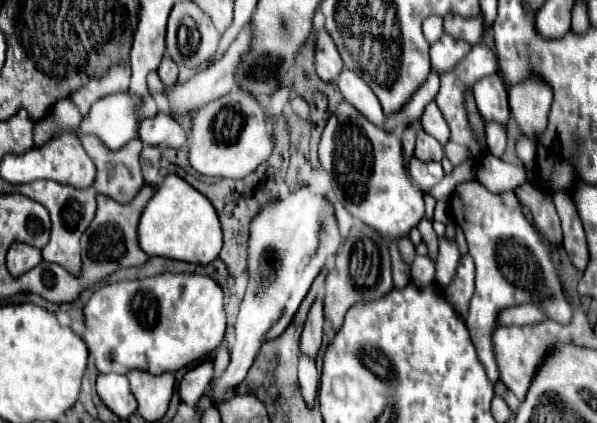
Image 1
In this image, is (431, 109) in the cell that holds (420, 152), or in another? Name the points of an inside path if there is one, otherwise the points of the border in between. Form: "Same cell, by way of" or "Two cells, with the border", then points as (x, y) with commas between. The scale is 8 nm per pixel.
Two cells, with the border (419, 128), (425, 130), (427, 134), (434, 136), (445, 147)

